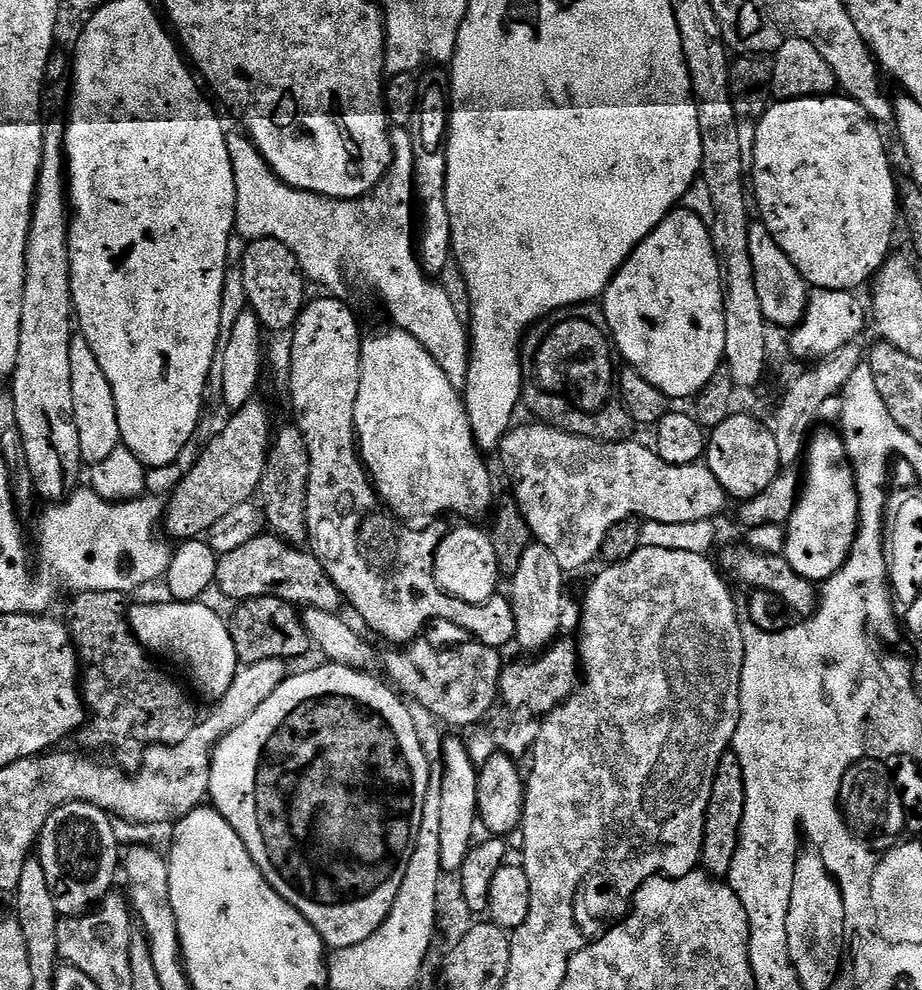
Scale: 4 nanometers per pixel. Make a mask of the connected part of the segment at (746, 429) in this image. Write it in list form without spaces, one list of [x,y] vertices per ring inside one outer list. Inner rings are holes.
[[[731,414],[707,437],[706,467],[733,501],[743,502],[762,494],[762,490],[766,490],[782,471],[771,427],[752,416]]]

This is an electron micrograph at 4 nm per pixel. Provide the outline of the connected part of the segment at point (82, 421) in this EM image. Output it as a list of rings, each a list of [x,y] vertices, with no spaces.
[[[79,334],[73,335],[70,342],[70,390],[74,390],[74,422],[78,426],[80,459],[88,466],[103,462],[122,444],[118,410],[114,406],[114,390],[110,390],[110,382],[106,382],[106,374],[102,374],[102,366],[98,366],[98,358],[94,358],[94,350],[90,350],[90,342]]]

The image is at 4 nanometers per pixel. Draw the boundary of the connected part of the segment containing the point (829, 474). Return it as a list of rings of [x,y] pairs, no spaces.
[[[817,431],[806,445],[806,460],[808,465],[802,472],[802,491],[797,495],[796,505],[792,510],[792,517],[788,519],[786,531],[788,537],[784,540],[782,554],[794,566],[794,571],[802,574],[802,578],[813,582],[828,580],[841,568],[856,541],[856,532],[860,529],[860,503],[856,489],[856,473],[852,471],[852,463],[848,461],[848,451],[844,445],[844,438],[839,431]]]

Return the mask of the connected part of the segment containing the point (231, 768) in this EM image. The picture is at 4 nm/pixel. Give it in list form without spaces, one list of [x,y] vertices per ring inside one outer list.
[[[331,662],[321,665],[313,672],[289,675],[280,683],[278,690],[274,690],[274,694],[270,694],[270,698],[266,698],[266,702],[262,702],[262,706],[258,706],[258,710],[254,710],[246,722],[242,722],[242,726],[220,739],[212,751],[208,795],[211,807],[220,812],[230,826],[234,826],[250,858],[268,879],[272,889],[287,904],[297,908],[306,922],[314,926],[325,945],[335,950],[366,942],[366,938],[370,938],[370,934],[374,934],[374,930],[386,922],[386,914],[390,914],[390,906],[394,906],[394,898],[398,898],[398,889],[402,887],[402,878],[406,878],[406,866],[418,838],[418,826],[422,826],[422,802],[426,802],[426,786],[430,782],[430,757],[424,753],[424,744],[420,741],[420,732],[416,729],[412,712],[403,704],[405,701],[395,687],[389,686],[383,679],[375,680],[368,676],[372,674],[358,668],[347,668]]]

